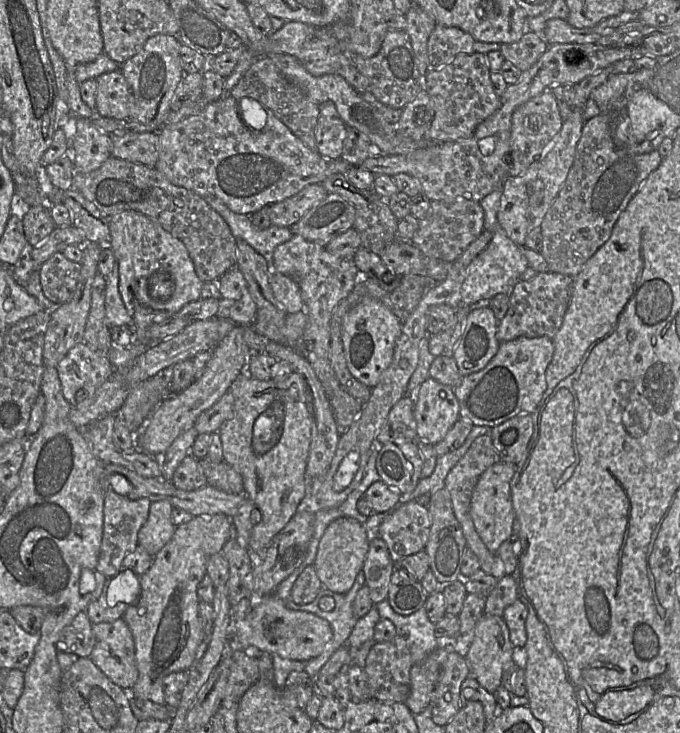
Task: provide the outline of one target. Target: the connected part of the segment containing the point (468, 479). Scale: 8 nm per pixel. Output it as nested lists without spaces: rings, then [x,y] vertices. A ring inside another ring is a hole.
[[[490,434],[479,436],[473,441],[465,455],[449,471],[444,482],[444,488],[446,488],[450,493],[452,508],[457,520],[461,525],[463,535],[466,539],[467,547],[471,549],[477,556],[480,564],[480,569],[486,573],[498,572],[499,559],[497,558],[496,554],[493,554],[488,550],[488,548],[478,535],[470,515],[470,504],[472,492],[480,475],[487,468],[495,463],[498,463],[499,461],[501,461],[501,458],[493,446]]]

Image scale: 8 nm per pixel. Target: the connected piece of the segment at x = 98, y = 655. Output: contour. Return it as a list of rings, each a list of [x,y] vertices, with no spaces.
[[[119,618],[113,622],[92,624],[92,630],[95,636],[95,646],[89,658],[112,682],[125,691],[130,691],[139,676],[135,642],[130,628],[122,618]]]

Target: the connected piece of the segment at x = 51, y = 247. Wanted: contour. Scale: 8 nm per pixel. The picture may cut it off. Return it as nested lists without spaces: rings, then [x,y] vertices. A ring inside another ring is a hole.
[[[74,226],[56,227],[51,234],[35,245],[32,250],[32,259],[36,265],[41,265],[55,253],[71,245],[83,245],[87,242],[84,232]]]

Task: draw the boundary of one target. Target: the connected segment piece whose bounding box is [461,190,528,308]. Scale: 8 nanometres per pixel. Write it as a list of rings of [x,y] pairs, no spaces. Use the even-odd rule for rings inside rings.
[[[495,190],[480,201],[484,211],[484,229],[492,233],[492,239],[482,252],[477,255],[468,266],[466,278],[461,288],[461,305],[475,308],[479,303],[488,302],[497,294],[510,293],[513,286],[520,281],[520,277],[528,267],[522,246],[515,244],[497,220],[502,190]]]

